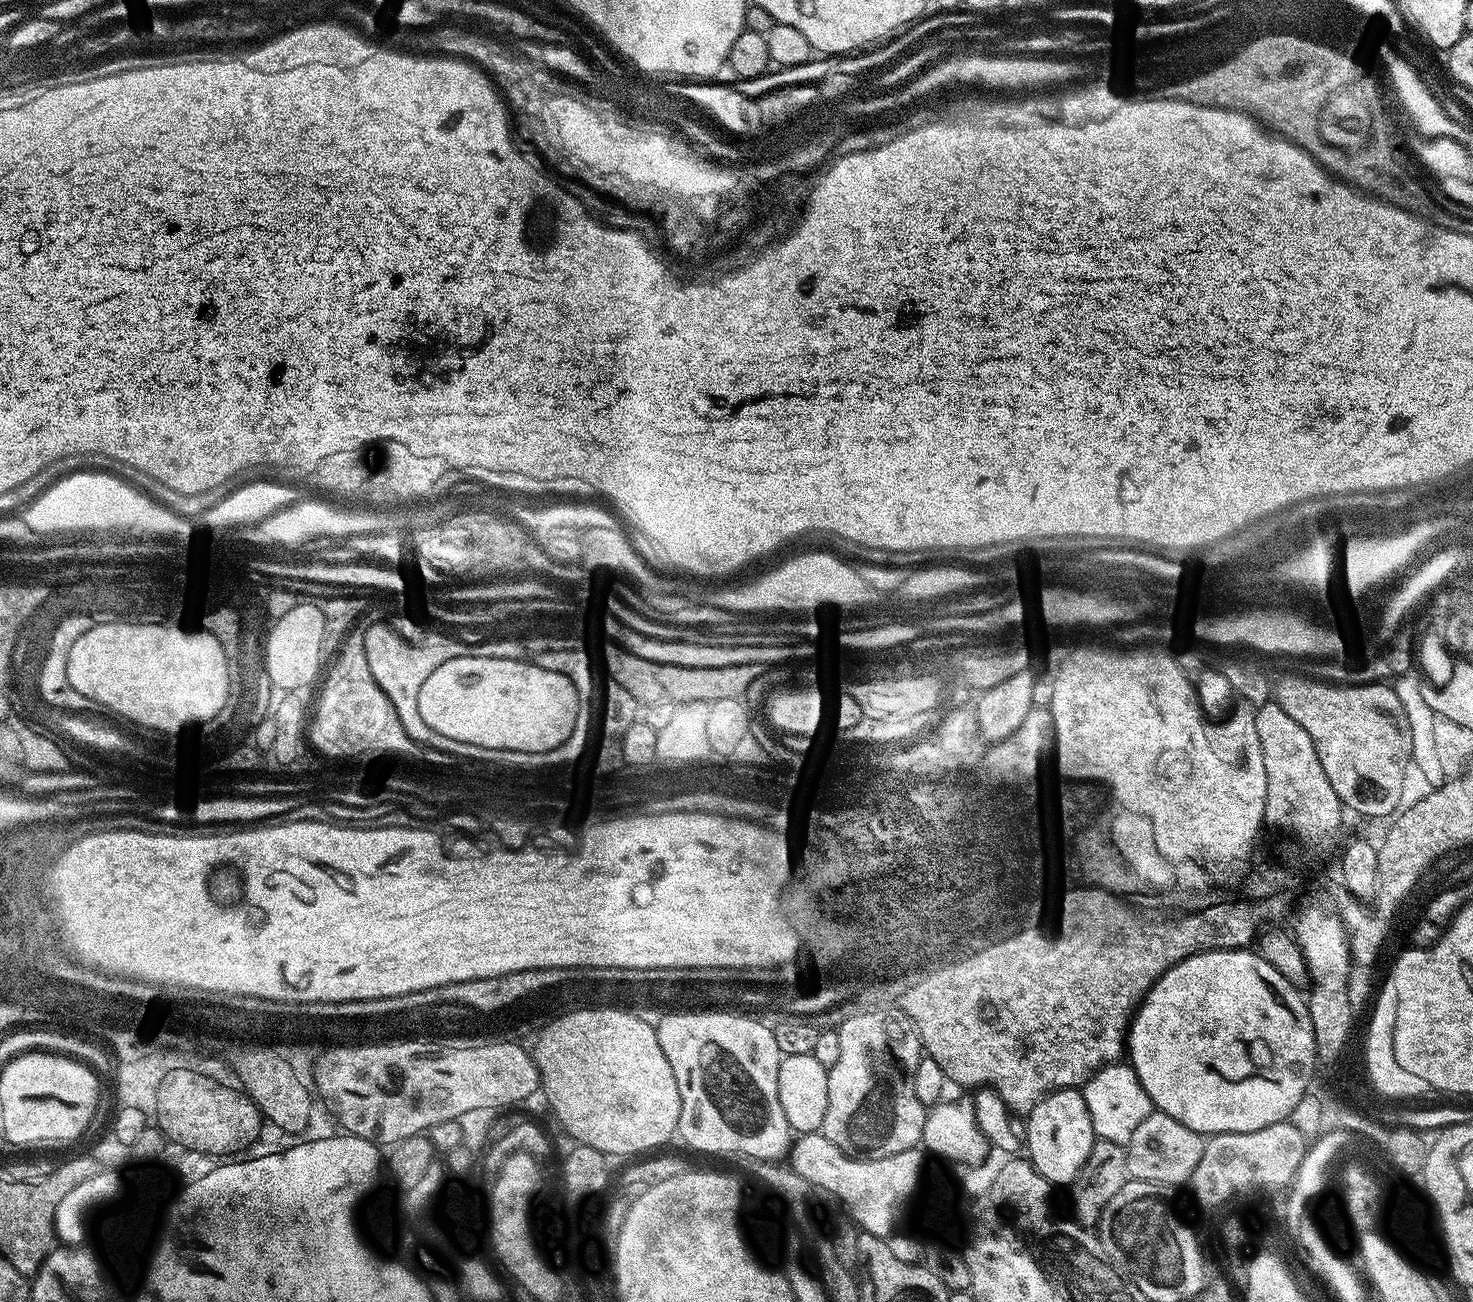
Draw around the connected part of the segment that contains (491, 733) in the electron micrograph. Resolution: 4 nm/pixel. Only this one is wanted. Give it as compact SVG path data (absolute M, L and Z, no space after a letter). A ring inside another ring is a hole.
M469 654L467 656L459 656L458 658L450 658L446 662L442 662L442 666L438 666L438 670L434 670L434 674L430 674L430 678L426 678L426 682L422 682L422 690L418 694L418 710L422 714L422 719L425 720L426 726L430 726L430 730L438 730L438 734L442 734L446 738L454 738L458 742L466 742L474 746L496 748L497 751L546 752L554 750L564 743L574 730L576 715L579 710L579 694L576 693L574 684L572 684L570 678L563 671L556 672L544 668L543 663L527 664L526 661L527 659L524 658L507 660L506 658Z

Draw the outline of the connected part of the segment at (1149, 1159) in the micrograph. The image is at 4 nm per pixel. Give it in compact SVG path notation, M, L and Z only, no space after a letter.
M1153 1110L1139 1124L1138 1130L1134 1130L1134 1135L1126 1146L1128 1175L1133 1180L1161 1186L1187 1185L1194 1174L1194 1166L1198 1166L1198 1158L1202 1158L1205 1143L1205 1137L1199 1132L1190 1130L1190 1126L1182 1126L1182 1122L1170 1118L1170 1114Z

